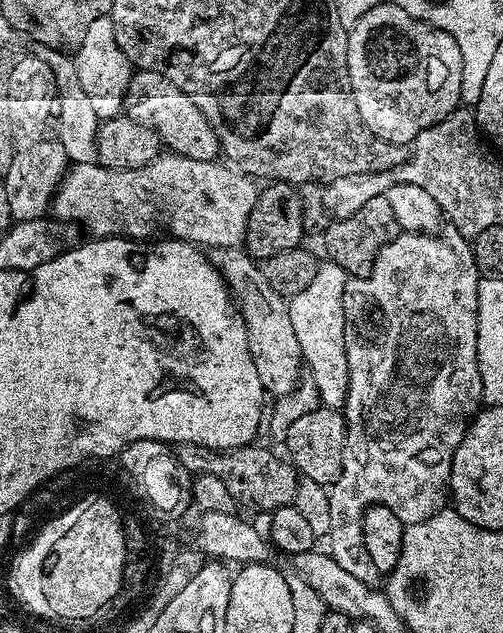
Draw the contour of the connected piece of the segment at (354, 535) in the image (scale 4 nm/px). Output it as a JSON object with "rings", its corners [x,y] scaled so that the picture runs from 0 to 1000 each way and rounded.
{"rings":[[[901,359],[883,360],[871,371],[855,368],[795,367],[789,378],[781,378],[757,397],[746,411],[746,420],[736,431],[692,442],[682,461],[682,490],[686,491],[686,567],[694,567],[694,611],[686,622],[690,646],[690,692],[682,695],[678,717],[678,739],[672,754],[664,755],[650,787],[654,788],[654,839],[646,855],[654,858],[654,872],[662,883],[670,883],[670,896],[694,902],[718,921],[751,926],[757,908],[734,878],[726,864],[726,839],[722,837],[722,815],[736,798],[771,798],[785,806],[803,831],[837,826],[837,820],[853,820],[853,814],[875,809],[893,785],[897,763],[897,733],[901,719],[924,687],[936,660],[952,651],[960,633],[960,607],[956,586],[948,567],[948,460],[956,442],[956,427],[944,415],[944,397],[938,382],[918,374]]]}

